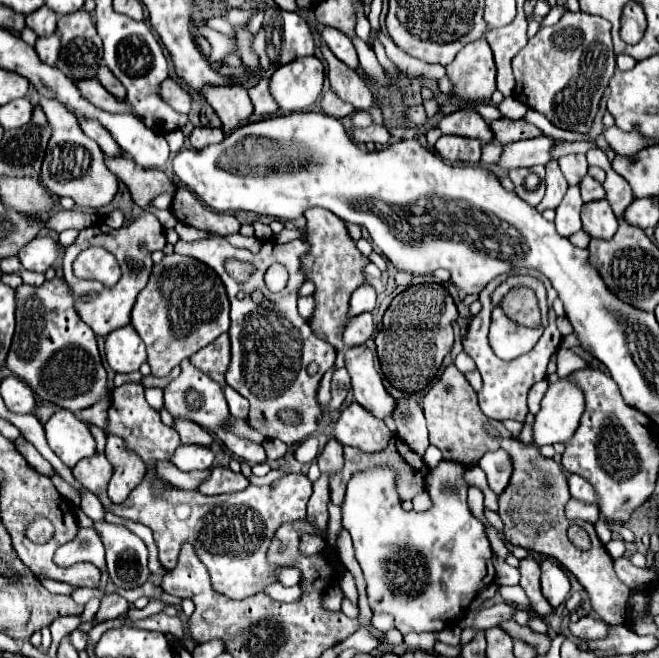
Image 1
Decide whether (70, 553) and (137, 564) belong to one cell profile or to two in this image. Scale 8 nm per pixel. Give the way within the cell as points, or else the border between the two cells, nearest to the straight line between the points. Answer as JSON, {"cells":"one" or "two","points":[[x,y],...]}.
{"cells":"two","points":[[93,527],[101,537],[101,542],[103,542],[108,570]]}

